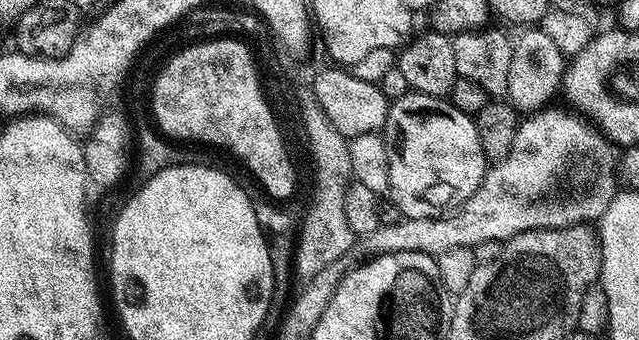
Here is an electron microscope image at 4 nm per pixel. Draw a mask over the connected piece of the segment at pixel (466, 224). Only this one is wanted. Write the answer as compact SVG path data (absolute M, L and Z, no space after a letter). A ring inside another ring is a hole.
M555 105L528 113L520 121L513 148L509 148L509 156L488 169L483 183L477 192L473 192L473 196L469 196L469 200L438 218L403 218L397 223L381 224L377 232L364 234L356 241L353 247L354 257L363 260L368 256L393 252L421 252L438 256L448 248L474 248L477 244L485 244L485 240L506 242L521 232L560 230L566 226L591 224L602 218L621 186L620 151L616 143L582 113L574 114L571 110L562 110Z

